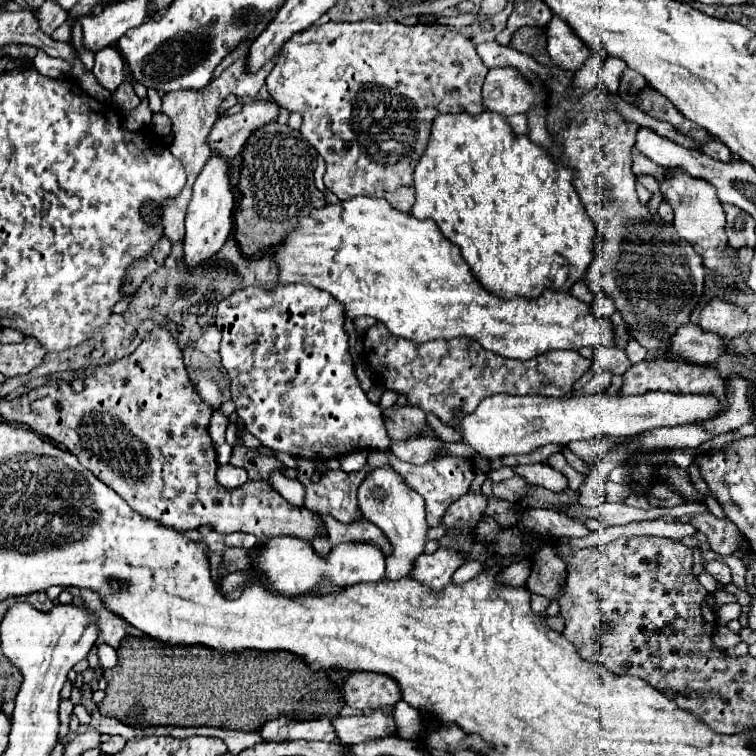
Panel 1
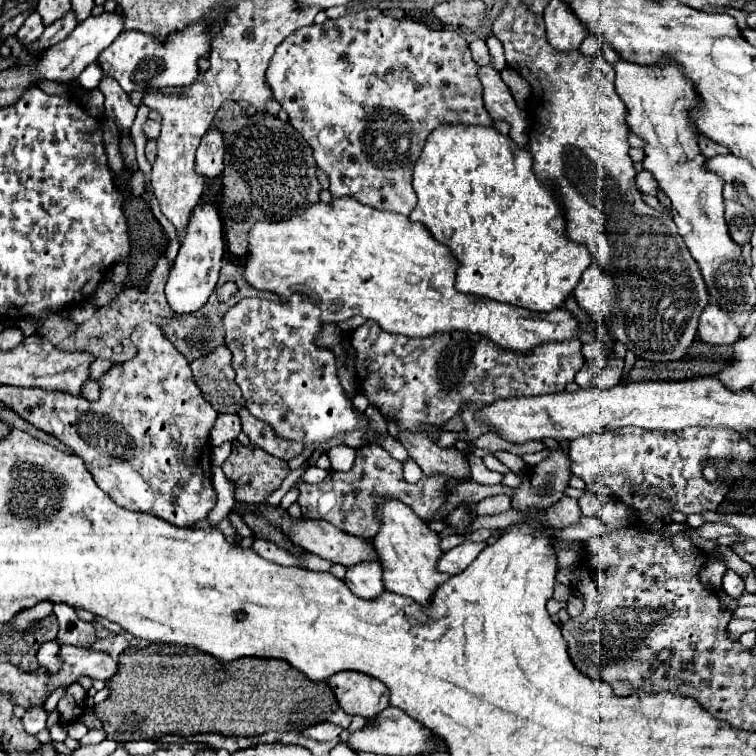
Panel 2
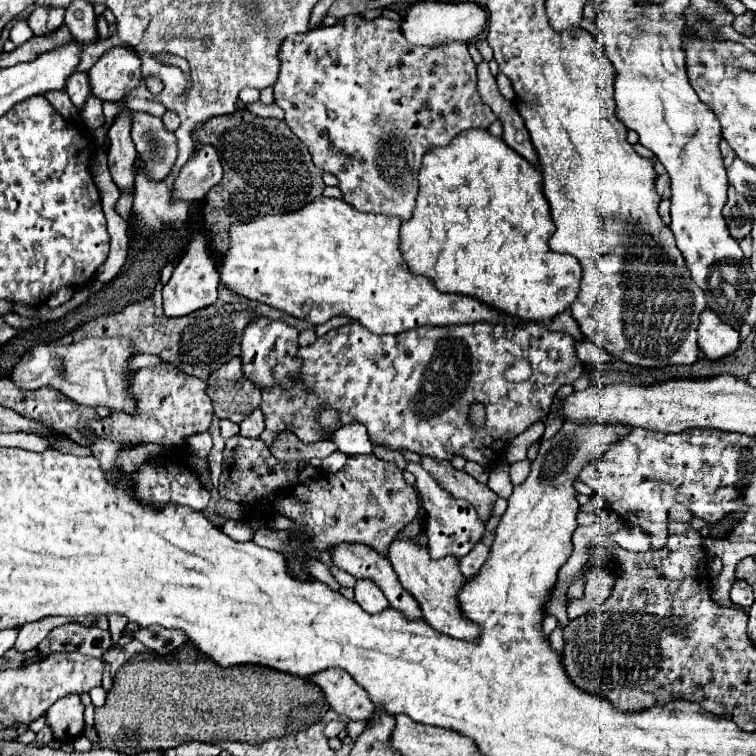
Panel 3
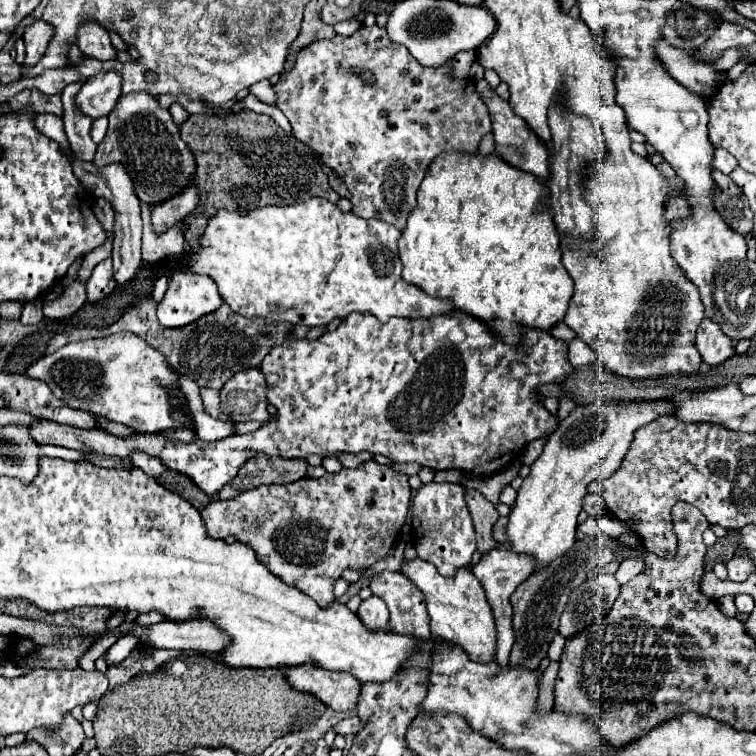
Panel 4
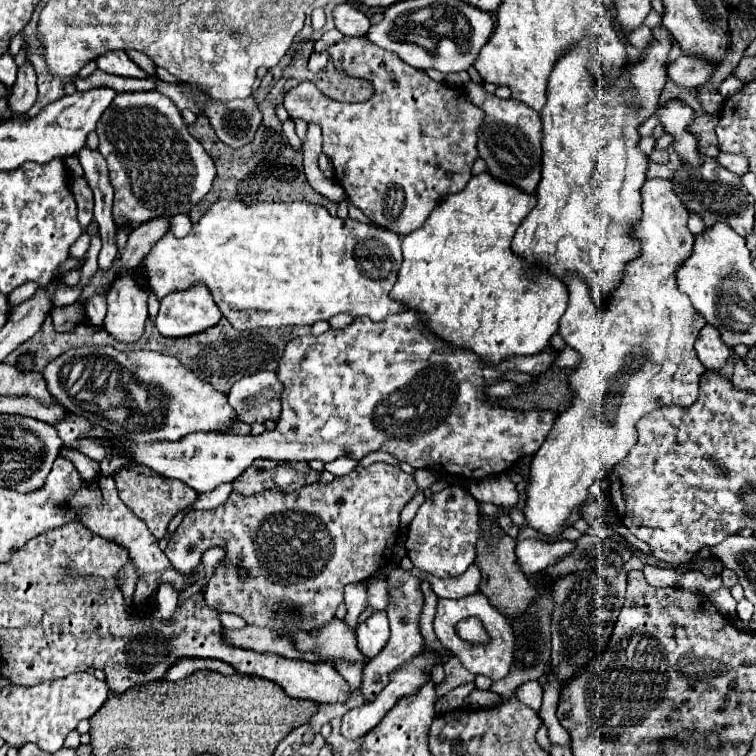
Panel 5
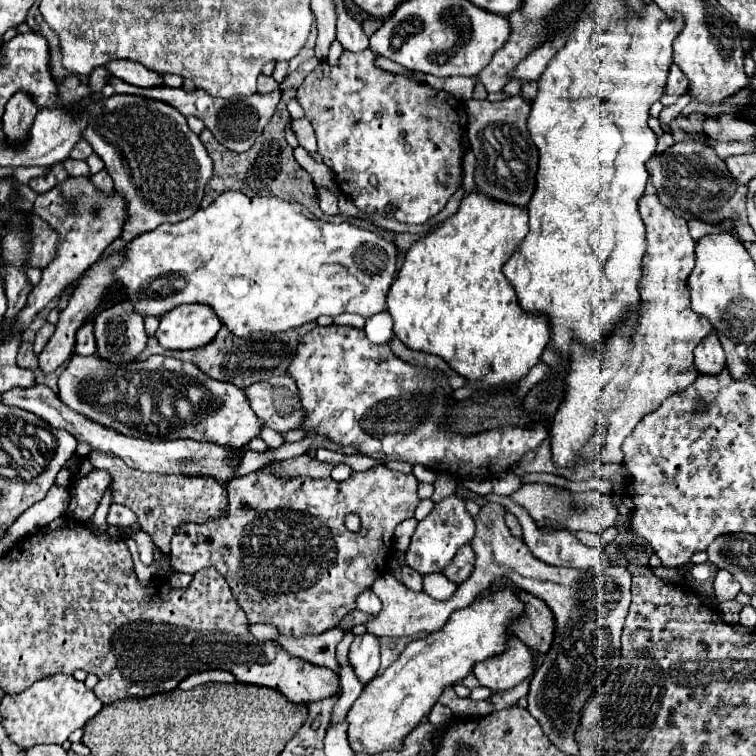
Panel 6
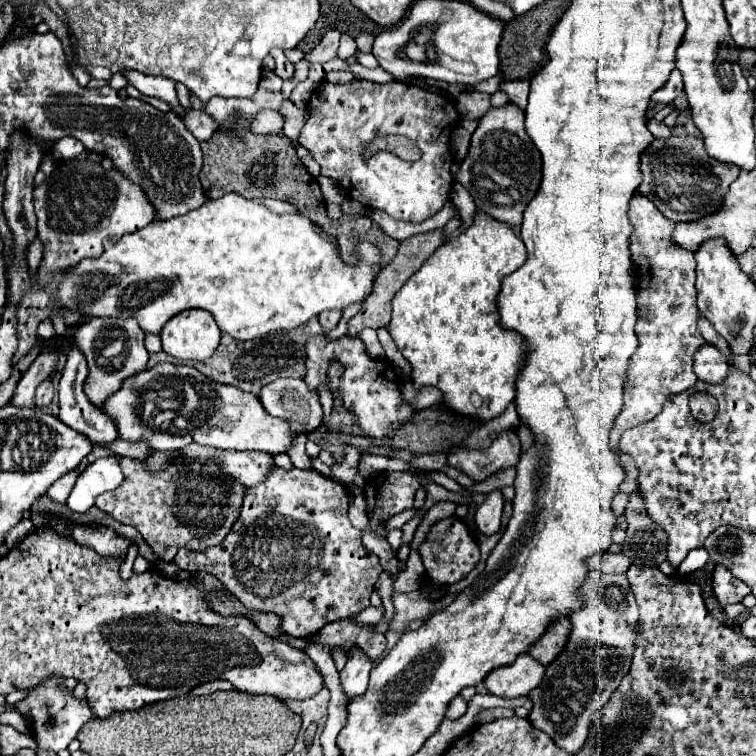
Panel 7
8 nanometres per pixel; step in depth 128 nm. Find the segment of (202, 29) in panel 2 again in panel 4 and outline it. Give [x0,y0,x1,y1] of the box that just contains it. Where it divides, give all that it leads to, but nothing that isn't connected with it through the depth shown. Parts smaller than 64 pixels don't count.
[76,72,122,120]

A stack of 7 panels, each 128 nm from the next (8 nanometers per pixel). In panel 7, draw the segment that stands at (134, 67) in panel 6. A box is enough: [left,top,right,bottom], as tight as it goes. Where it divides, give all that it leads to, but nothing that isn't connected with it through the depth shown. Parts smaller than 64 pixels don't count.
[124,72,186,118]

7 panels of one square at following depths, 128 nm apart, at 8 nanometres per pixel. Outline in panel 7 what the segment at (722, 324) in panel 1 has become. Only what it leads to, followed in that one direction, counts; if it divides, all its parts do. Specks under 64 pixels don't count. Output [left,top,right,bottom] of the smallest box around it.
[694,344,730,384]

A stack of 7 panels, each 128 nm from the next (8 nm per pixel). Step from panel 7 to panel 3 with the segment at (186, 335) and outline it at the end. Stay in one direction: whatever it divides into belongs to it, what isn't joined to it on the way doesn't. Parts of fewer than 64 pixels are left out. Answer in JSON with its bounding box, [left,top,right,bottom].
[162,234,220,318]

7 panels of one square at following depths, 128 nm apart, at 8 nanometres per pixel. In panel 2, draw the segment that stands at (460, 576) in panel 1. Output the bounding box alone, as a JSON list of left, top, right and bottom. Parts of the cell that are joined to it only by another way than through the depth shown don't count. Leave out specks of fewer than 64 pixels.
[372,500,451,604]

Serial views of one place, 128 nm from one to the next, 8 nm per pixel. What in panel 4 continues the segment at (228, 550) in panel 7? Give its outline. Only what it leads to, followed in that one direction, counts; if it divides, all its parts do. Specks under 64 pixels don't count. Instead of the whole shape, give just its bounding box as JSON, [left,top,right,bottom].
[200,460,412,608]

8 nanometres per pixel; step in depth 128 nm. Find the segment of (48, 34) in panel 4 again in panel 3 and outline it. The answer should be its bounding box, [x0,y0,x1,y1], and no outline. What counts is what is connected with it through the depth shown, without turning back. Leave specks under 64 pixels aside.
[28,6,64,36]

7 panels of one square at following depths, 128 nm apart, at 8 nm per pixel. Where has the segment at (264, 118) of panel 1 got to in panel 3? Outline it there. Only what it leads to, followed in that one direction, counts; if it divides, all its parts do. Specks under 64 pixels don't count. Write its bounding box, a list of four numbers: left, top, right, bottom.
[172,146,222,202]

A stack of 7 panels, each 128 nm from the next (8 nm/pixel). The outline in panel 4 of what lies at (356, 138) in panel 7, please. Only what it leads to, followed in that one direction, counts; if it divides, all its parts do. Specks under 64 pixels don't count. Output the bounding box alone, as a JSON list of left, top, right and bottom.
[274,26,490,230]

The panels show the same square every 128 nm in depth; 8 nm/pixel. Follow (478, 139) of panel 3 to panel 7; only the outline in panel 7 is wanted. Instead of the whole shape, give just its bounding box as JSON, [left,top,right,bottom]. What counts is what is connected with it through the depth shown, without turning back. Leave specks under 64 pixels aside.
[388,214,526,422]

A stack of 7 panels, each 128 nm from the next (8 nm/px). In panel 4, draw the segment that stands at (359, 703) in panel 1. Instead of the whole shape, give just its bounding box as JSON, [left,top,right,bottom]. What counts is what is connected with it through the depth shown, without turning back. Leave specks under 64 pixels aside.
[284,664,360,712]

